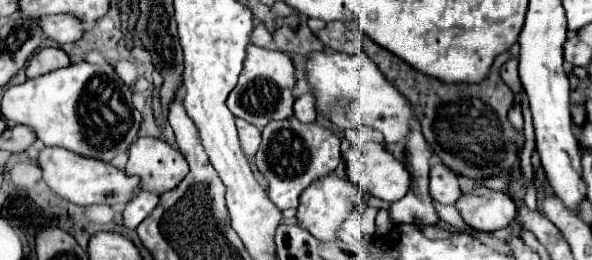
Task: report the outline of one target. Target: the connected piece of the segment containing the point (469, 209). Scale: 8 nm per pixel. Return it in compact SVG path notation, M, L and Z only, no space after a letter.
M477 188L469 194L463 194L455 208L471 228L485 232L503 230L517 216L517 206L511 196L489 188Z

